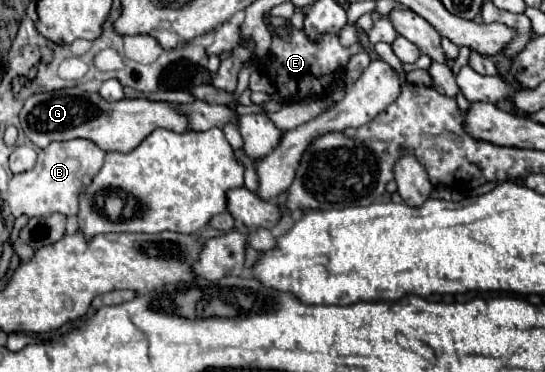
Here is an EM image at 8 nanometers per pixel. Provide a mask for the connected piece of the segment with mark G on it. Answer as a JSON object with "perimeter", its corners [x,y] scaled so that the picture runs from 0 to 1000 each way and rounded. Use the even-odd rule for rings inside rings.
{"perimeter":[[[123,234],[94,250],[68,250],[53,261],[35,304],[39,347],[46,368],[72,401],[97,379],[127,374],[163,374],[189,406],[244,406],[273,358],[284,347],[314,347],[325,358],[343,352],[343,315],[325,304],[321,282],[284,277],[273,266],[222,266],[215,277],[189,272],[178,250],[160,250],[149,234]]]}

